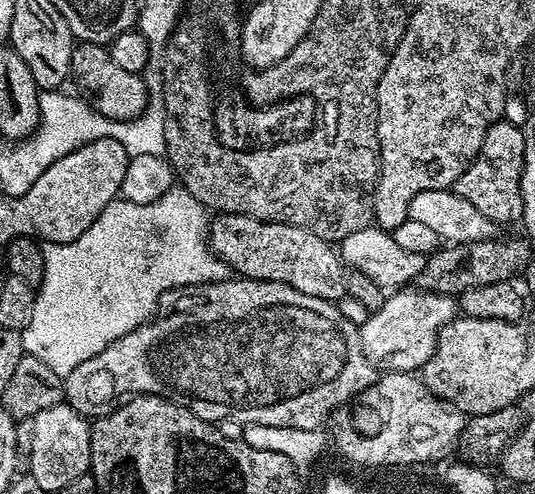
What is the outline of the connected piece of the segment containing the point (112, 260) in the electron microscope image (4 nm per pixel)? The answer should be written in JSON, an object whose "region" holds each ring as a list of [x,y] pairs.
{"region":[[[176,186],[171,191],[165,193],[164,196],[158,197],[156,201],[147,202],[145,205],[139,205],[137,202],[128,201],[123,198],[114,199],[98,214],[97,220],[81,237],[65,244],[45,243],[43,249],[46,270],[44,271],[44,281],[38,286],[34,318],[30,318],[28,325],[20,332],[20,343],[23,351],[34,355],[36,358],[40,358],[59,377],[66,377],[70,374],[70,370],[82,366],[82,362],[86,362],[86,358],[94,358],[94,354],[102,354],[102,350],[106,350],[106,346],[110,346],[110,342],[130,334],[138,325],[145,324],[148,320],[152,319],[152,313],[156,311],[156,303],[160,301],[162,294],[166,294],[170,289],[185,288],[191,284],[212,284],[216,280],[229,279],[230,269],[228,264],[212,251],[208,243],[209,227],[210,216],[204,205],[198,203],[183,186]]]}

